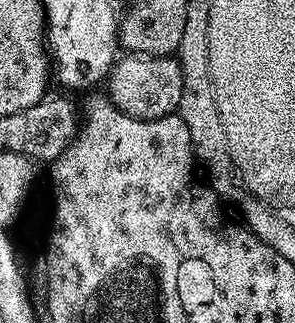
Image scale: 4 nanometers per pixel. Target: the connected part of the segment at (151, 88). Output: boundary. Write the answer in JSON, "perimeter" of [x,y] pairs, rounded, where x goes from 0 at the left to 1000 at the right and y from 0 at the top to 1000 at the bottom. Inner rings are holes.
{"perimeter":[[[447,161],[424,173],[390,189],[359,251],[359,285],[383,325],[461,368],[542,368],[593,350],[620,291],[614,195],[580,170]]]}

